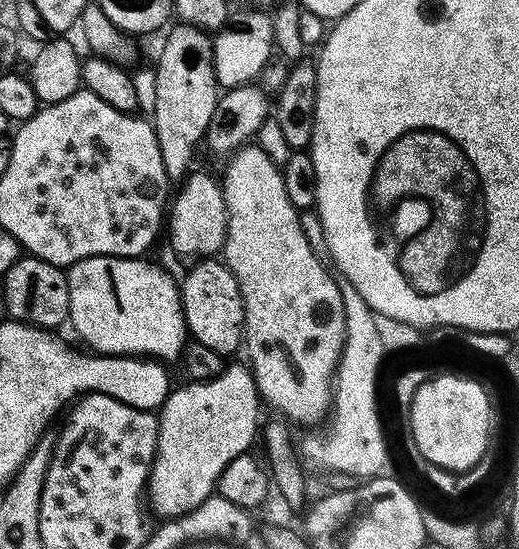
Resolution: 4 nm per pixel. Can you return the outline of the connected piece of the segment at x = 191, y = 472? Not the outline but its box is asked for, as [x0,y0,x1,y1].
[146,363,259,519]

